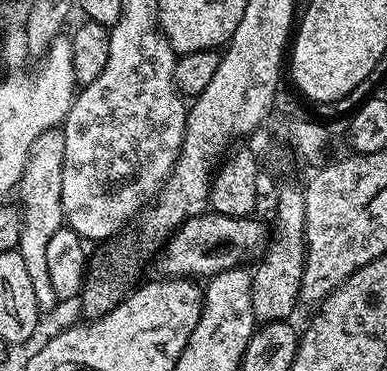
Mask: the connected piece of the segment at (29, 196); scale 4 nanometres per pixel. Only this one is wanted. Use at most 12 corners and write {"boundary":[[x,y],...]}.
{"boundary":[[64,130],[35,141],[19,184],[37,310],[59,306],[47,244],[65,223]]}

